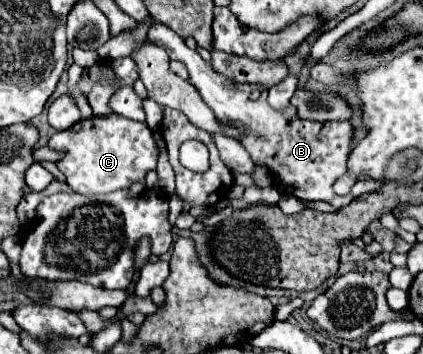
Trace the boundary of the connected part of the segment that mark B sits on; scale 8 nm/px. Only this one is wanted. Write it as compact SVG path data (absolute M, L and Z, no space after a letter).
M159 22L149 26L149 40L155 42L155 46L167 50L171 60L179 60L187 66L189 80L199 90L203 102L215 112L219 122L235 124L245 132L241 144L247 148L257 166L267 166L273 176L281 180L277 182L281 190L293 192L293 196L301 200L323 200L335 208L343 208L359 194L375 192L383 186L383 182L359 178L349 194L335 194L333 184L347 170L347 156L351 150L353 128L349 122L301 122L293 106L281 112L273 110L267 104L267 88L257 84L235 84L229 78L217 74L195 50L185 46L183 38L179 38L173 30L167 30L167 26L159 26Z

